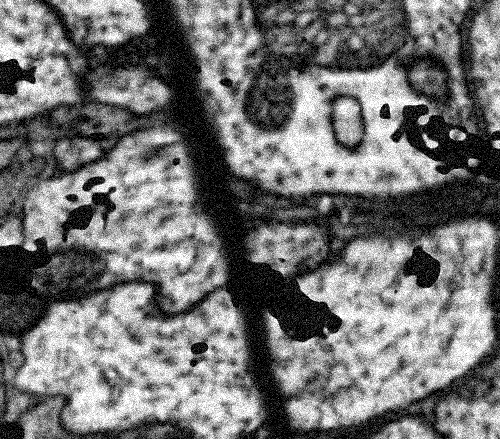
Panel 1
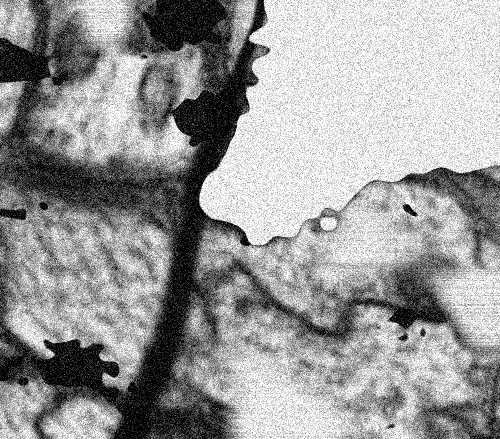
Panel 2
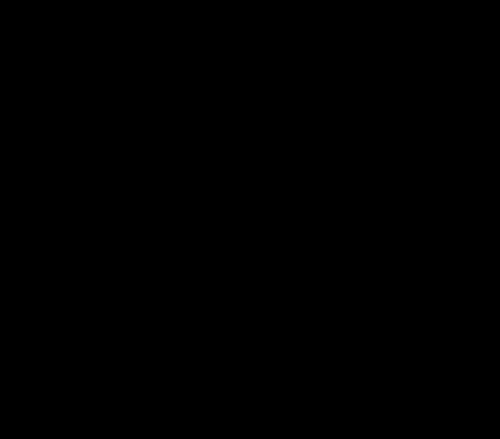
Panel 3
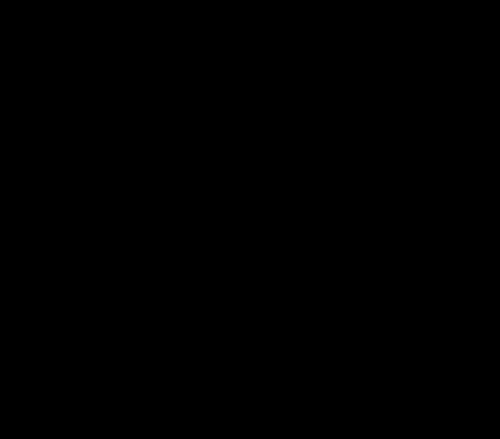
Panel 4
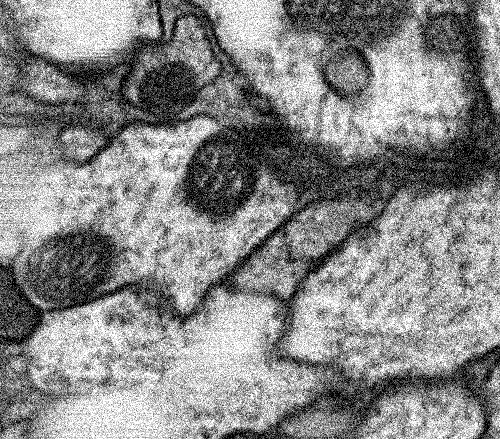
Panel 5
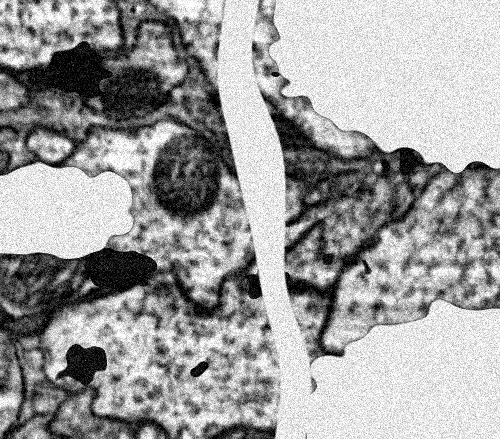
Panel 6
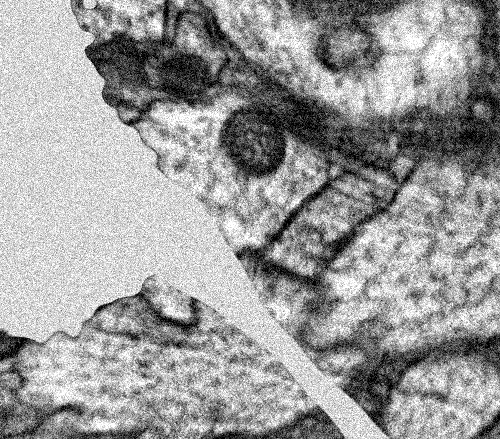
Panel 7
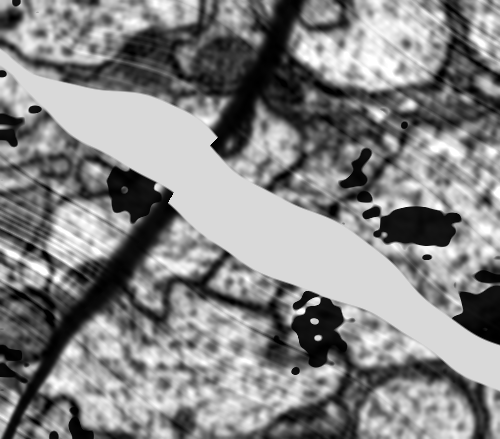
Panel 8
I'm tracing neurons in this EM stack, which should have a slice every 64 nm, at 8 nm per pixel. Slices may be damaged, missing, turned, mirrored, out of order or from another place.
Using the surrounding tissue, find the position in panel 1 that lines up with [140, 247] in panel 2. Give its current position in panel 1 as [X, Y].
[369, 261]

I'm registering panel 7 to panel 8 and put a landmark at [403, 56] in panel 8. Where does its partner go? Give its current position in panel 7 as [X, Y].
[424, 62]

